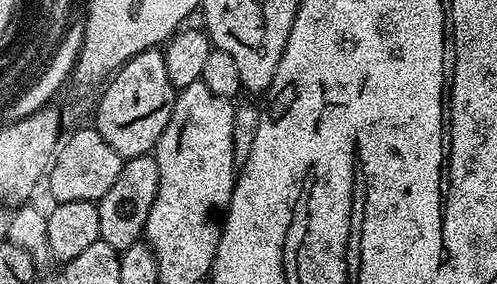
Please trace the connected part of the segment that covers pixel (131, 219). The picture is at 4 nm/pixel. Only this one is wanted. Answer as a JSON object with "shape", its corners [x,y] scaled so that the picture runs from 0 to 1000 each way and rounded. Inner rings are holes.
{"shape":[[[306,542],[270,549],[252,567],[237,634],[193,715],[201,785],[201,849],[221,859],[221,873],[247,884],[290,838],[294,761],[310,732],[310,690],[318,690],[318,577]]]}

